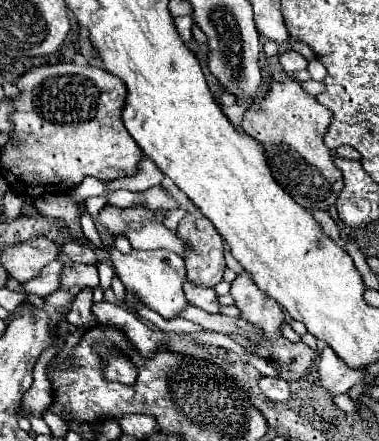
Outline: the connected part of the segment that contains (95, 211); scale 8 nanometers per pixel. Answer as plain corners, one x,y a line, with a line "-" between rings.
95,196
95,198
87,198
87,200
85,200
85,206
87,206
87,210
89,210
89,214
91,214
96,225
99,220
99,210
101,210
105,204
107,204
107,196

